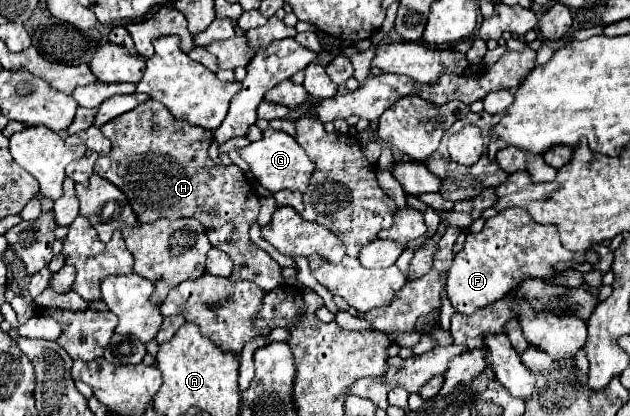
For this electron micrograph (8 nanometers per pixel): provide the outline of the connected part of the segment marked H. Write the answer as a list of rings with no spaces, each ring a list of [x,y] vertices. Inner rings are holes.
[[[146,100],[138,108],[104,124],[102,134],[110,138],[112,152],[98,158],[94,172],[126,194],[132,208],[136,208],[138,222],[156,222],[160,218],[176,220],[184,216],[198,218],[206,230],[212,230],[212,238],[208,238],[212,246],[232,258],[232,280],[252,280],[268,292],[284,284],[280,264],[258,248],[248,234],[258,218],[260,198],[238,166],[216,166],[210,162],[208,148],[212,144],[212,132],[184,124],[164,104]]]

